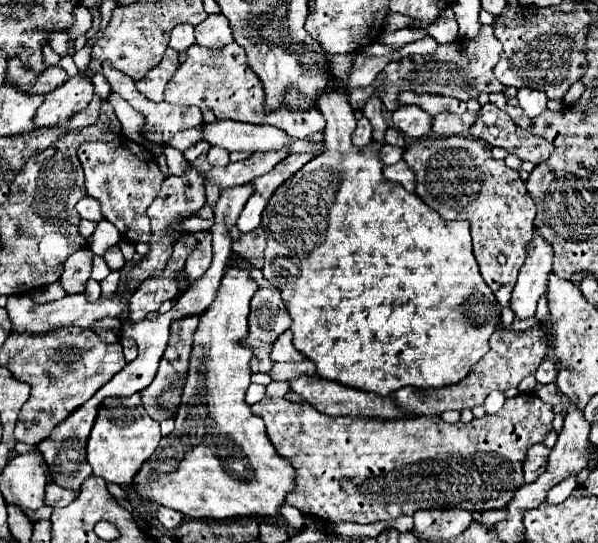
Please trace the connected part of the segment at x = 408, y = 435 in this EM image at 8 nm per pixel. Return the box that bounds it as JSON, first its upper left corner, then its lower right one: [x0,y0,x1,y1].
[252,393,554,523]

